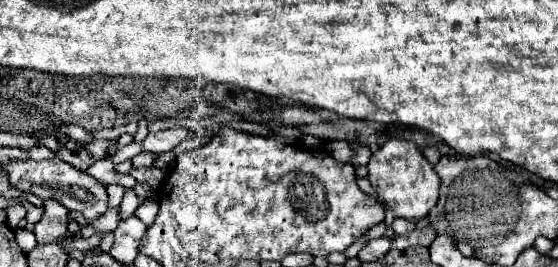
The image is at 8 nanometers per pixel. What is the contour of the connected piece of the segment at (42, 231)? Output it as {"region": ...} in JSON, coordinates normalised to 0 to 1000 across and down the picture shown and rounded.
{"region":[[[79,753],[79,813],[61,843],[61,873],[72,918],[104,910],[122,880],[122,783],[100,753]]]}

